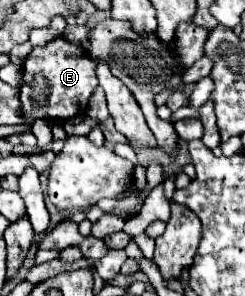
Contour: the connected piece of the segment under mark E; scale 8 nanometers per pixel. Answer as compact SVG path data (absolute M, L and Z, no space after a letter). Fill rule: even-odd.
M62 36L50 40L42 48L34 46L24 60L24 82L20 86L20 102L24 116L30 120L68 120L74 116L82 116L86 112L88 98L98 86L94 68L96 62L90 60L90 56L80 46L66 42Z

